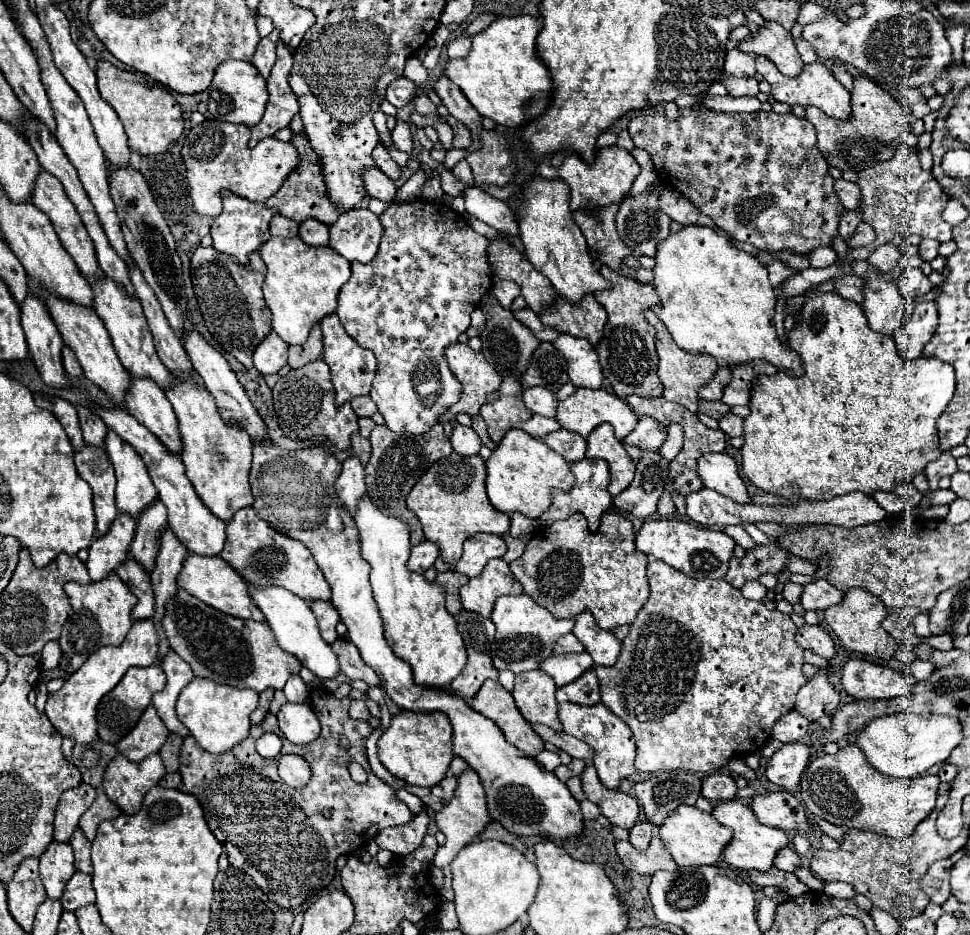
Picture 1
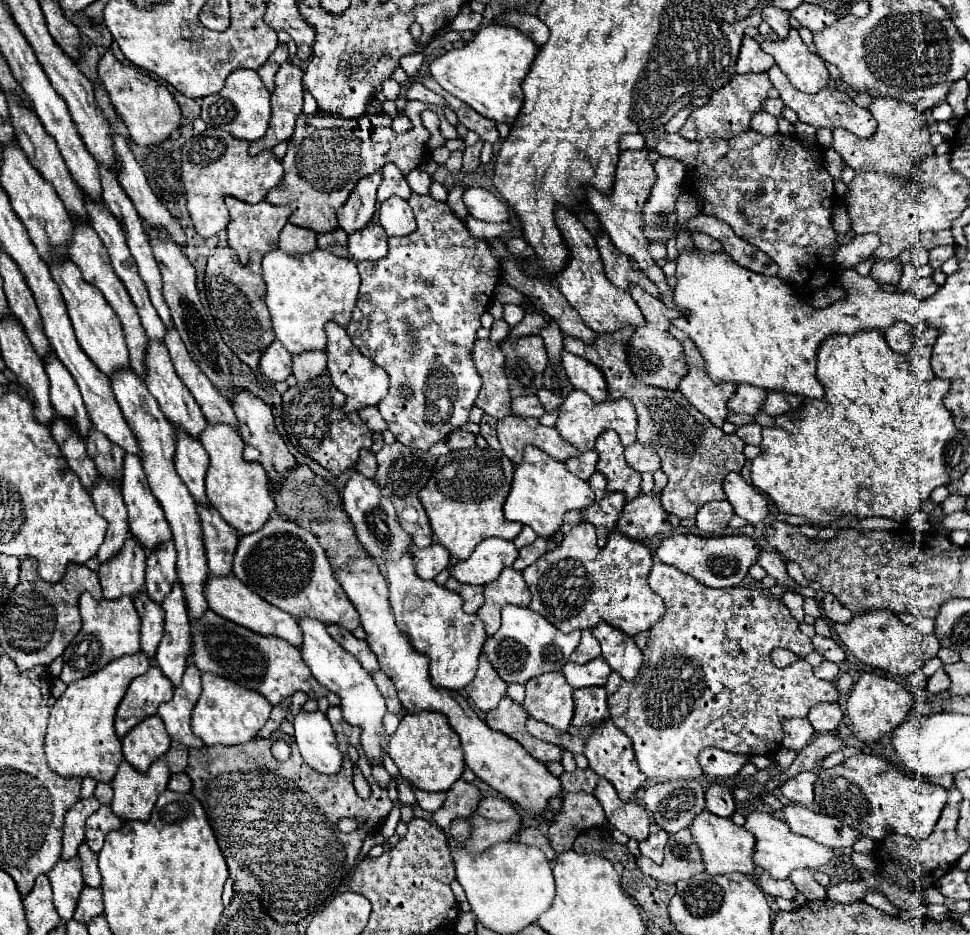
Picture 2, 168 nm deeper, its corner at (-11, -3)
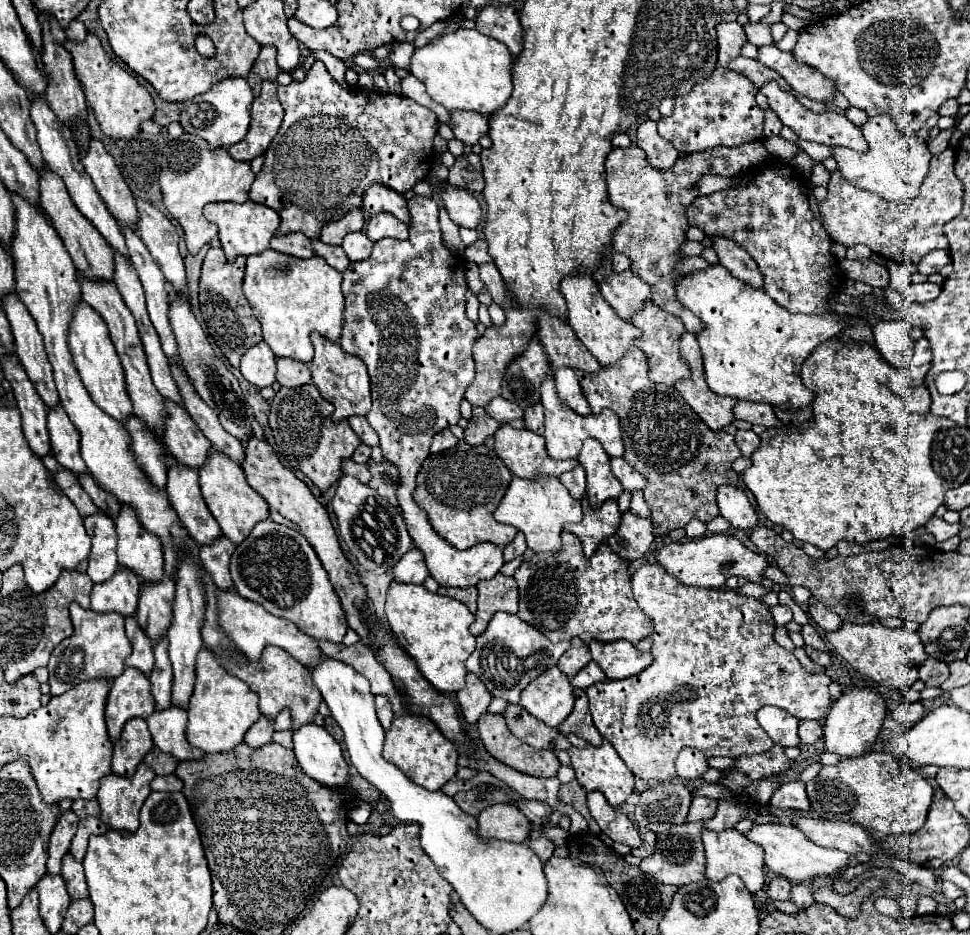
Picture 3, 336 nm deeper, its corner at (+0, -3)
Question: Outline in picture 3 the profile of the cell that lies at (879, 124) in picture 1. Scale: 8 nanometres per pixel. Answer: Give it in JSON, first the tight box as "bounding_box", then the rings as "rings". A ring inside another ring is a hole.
{"bounding_box":[834,114,932,202],"rings":[[[878,114],[874,118],[868,118],[868,122],[864,124],[864,138],[870,146],[866,154],[848,148],[834,148],[834,158],[844,178],[858,188],[876,192],[888,202],[906,202],[918,196],[932,158],[926,144],[916,136],[900,134],[898,128],[894,126],[894,120],[888,114]]]}

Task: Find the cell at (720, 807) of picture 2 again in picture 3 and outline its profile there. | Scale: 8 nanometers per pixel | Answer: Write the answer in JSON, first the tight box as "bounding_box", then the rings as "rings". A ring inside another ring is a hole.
{"bounding_box":[686,796,718,822],"rings":[[[702,796],[692,798],[692,804],[690,804],[690,812],[688,812],[686,822],[700,822],[700,820],[712,818],[714,812],[716,812],[716,804],[718,802],[714,798],[702,798]]]}

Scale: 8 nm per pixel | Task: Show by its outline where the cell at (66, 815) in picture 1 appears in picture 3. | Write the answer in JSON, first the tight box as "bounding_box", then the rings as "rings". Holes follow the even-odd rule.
{"bounding_box":[48,812,78,874],"rings":[[[66,812],[52,830],[50,844],[48,844],[48,874],[60,874],[62,856],[68,854],[70,842],[76,834],[78,816],[74,812]]]}

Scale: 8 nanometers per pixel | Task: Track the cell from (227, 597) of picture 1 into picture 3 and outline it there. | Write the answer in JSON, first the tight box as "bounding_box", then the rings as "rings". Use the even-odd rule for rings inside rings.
{"bounding_box":[218,590,322,670],"rings":[[[218,590],[218,608],[220,608],[220,626],[222,626],[222,630],[238,644],[238,648],[244,652],[246,658],[258,660],[258,656],[262,656],[262,650],[266,646],[278,646],[278,648],[286,650],[290,656],[294,656],[298,662],[308,666],[310,670],[320,662],[322,650],[318,648],[318,642],[314,638],[300,632],[296,628],[296,624],[292,624],[290,620],[276,618],[274,614],[266,612],[260,604],[248,602],[242,596],[238,596],[236,592]]]}

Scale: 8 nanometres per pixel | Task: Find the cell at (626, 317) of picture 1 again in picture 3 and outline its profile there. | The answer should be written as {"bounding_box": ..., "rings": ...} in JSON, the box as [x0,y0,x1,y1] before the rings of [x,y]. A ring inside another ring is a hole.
{"bounding_box":[632,300,690,386],"rings":[[[650,300],[644,306],[646,308],[638,314],[634,314],[634,318],[632,318],[632,324],[642,330],[642,338],[638,338],[634,344],[648,356],[650,380],[658,382],[658,384],[674,386],[676,380],[690,378],[690,368],[688,368],[686,360],[680,358],[680,344],[678,344],[680,334],[684,332],[684,324],[676,316],[670,316],[668,312],[658,310],[658,306]]]}

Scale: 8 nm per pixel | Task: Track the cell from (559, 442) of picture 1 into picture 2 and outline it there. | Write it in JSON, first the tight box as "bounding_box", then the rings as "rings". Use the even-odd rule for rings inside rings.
{"bounding_box":[565,450,597,480],"rings":[[[585,450],[575,458],[565,460],[565,466],[579,476],[581,480],[589,480],[589,476],[595,472],[595,464],[597,464],[597,452],[595,450]]]}

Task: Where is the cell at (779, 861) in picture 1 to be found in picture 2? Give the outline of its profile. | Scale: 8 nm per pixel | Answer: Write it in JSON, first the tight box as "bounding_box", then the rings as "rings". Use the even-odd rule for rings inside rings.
{"bounding_box":[789,868,827,900],"rings":[[[799,868],[797,872],[791,872],[789,880],[795,884],[795,888],[807,896],[807,900],[825,900],[827,892],[813,880],[813,870]]]}

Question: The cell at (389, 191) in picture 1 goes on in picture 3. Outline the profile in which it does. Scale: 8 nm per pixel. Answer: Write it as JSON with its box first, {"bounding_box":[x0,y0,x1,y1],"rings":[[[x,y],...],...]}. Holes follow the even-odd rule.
{"bounding_box":[366,214,408,242],"rings":[[[378,214],[372,216],[368,226],[366,226],[366,234],[370,240],[378,242],[382,238],[396,238],[396,240],[406,240],[408,238],[408,226],[402,224],[398,218],[394,218],[392,214]]]}

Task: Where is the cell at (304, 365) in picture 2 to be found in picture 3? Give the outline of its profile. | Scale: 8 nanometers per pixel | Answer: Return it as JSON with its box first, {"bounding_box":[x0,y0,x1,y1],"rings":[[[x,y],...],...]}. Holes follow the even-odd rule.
{"bounding_box":[276,358,312,388],"rings":[[[278,358],[276,366],[278,366],[276,380],[278,380],[280,386],[298,388],[298,386],[304,386],[304,384],[310,384],[310,380],[312,380],[308,364],[302,364],[302,362],[296,362],[296,360],[290,360],[290,358]]]}

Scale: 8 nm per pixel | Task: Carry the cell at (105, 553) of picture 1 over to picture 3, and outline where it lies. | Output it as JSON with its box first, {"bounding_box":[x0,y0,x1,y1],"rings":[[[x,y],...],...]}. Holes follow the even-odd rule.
{"bounding_box":[92,570,140,616],"rings":[[[118,570],[108,582],[94,584],[92,588],[92,610],[106,614],[116,612],[120,616],[134,616],[140,596],[140,580],[130,570]]]}

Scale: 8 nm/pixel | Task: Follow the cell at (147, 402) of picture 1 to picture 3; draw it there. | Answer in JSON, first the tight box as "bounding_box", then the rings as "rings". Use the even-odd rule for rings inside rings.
{"bounding_box":[166,464,222,546],"rings":[[[180,464],[170,468],[166,492],[170,496],[172,508],[176,510],[180,522],[198,544],[206,546],[222,536],[218,522],[210,514],[200,494],[198,472],[194,468],[184,468]]]}

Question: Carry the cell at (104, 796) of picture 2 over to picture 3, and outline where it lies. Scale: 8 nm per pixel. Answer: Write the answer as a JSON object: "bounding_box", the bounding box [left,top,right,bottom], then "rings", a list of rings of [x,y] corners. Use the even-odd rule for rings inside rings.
{"bounding_box":[70,800,98,818],"rings":[[[76,800],[72,802],[72,808],[70,808],[76,816],[86,818],[86,816],[98,816],[98,802],[96,800]]]}

